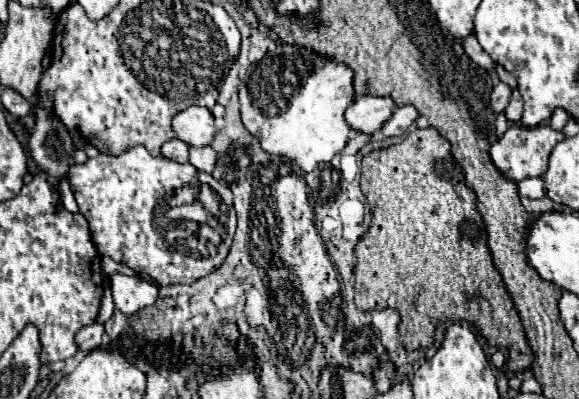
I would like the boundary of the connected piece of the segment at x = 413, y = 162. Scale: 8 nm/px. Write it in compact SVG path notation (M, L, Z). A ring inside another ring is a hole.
M417 128L401 144L373 150L361 162L361 190L371 208L371 226L355 244L355 306L359 312L393 308L401 314L399 340L407 350L427 350L435 328L445 320L465 320L479 330L489 346L505 354L513 372L531 368L533 350L527 344L523 324L511 296L493 266L487 232L477 212L475 192L465 186L459 162L451 156L451 144L435 128Z

